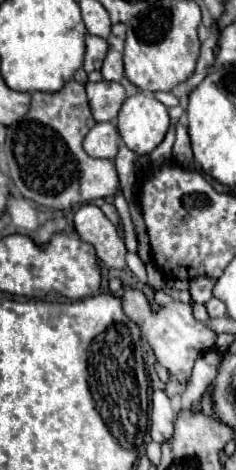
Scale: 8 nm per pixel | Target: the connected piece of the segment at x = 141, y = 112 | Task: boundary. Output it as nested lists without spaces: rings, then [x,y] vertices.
[[[138,91],[120,107],[116,127],[128,149],[148,155],[162,143],[168,123],[168,109],[152,93]]]

